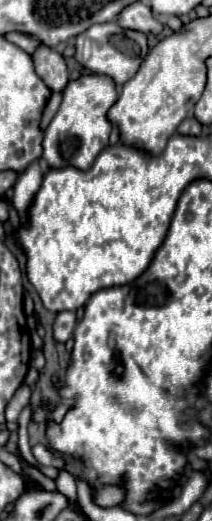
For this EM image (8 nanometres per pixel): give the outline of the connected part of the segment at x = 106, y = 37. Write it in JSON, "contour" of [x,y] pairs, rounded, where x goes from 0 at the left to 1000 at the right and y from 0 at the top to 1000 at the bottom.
{"contour":[[[547,40],[528,44],[462,44],[434,48],[425,56],[406,56],[396,63],[377,63],[368,71],[349,71],[349,113],[415,132],[425,140],[462,140],[462,144],[509,144],[538,152],[538,159],[557,167],[575,167],[613,148],[632,148],[632,140],[651,136],[660,121],[689,113],[698,106],[698,83],[689,83],[689,67],[660,60],[613,60],[566,52]]]}

